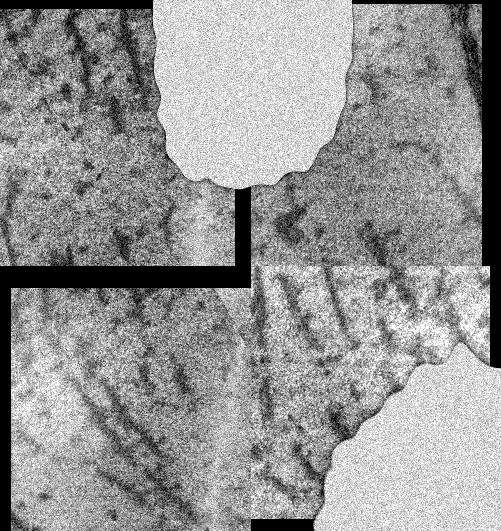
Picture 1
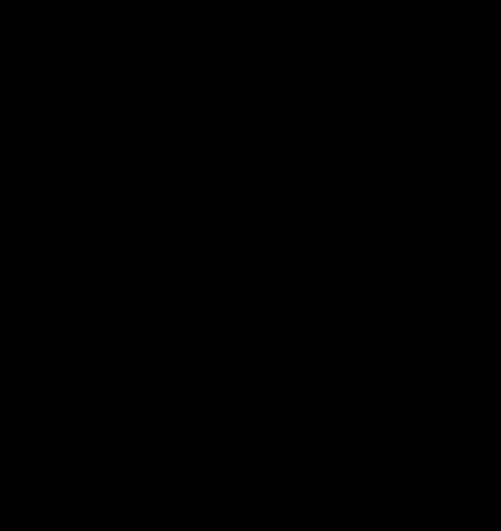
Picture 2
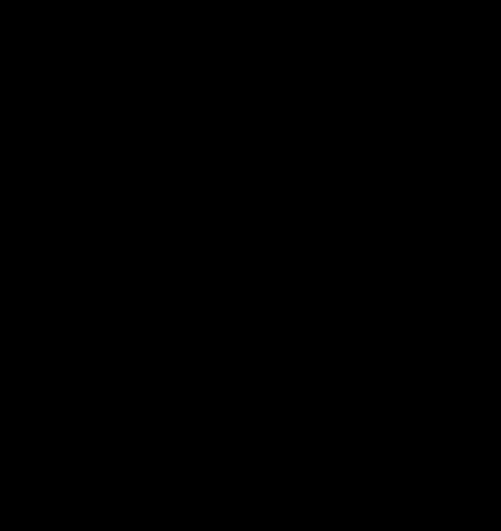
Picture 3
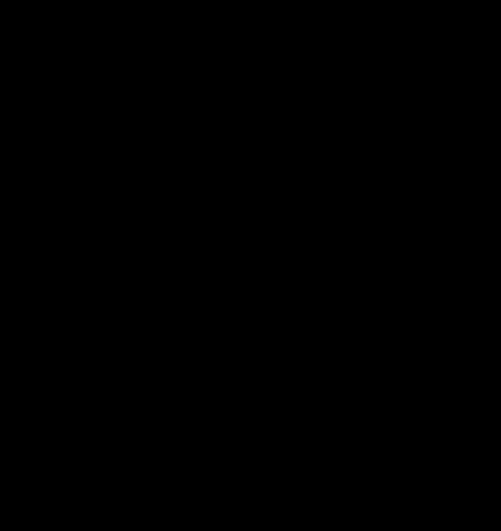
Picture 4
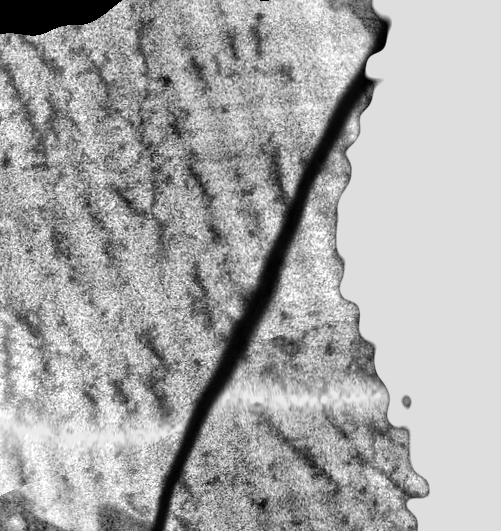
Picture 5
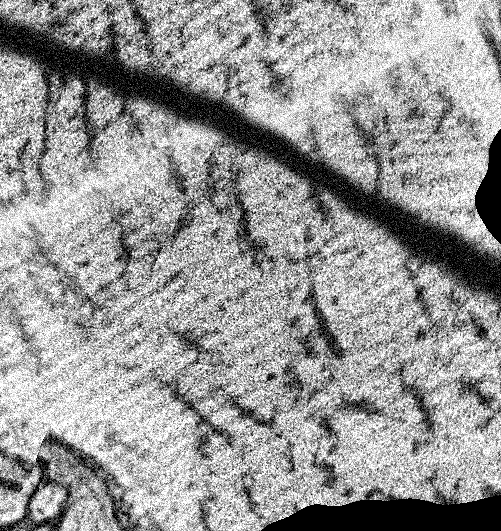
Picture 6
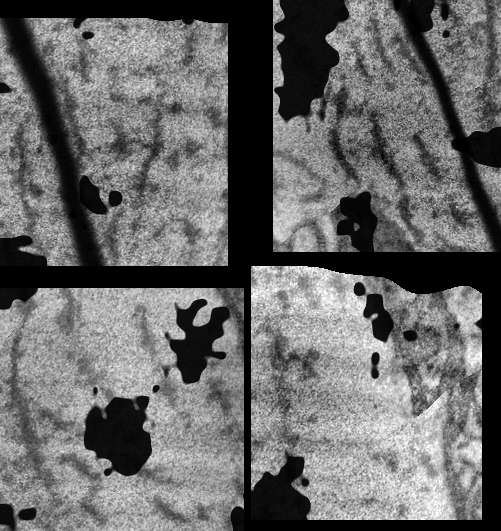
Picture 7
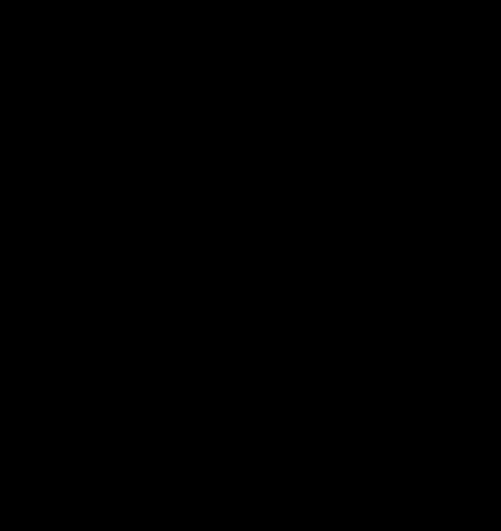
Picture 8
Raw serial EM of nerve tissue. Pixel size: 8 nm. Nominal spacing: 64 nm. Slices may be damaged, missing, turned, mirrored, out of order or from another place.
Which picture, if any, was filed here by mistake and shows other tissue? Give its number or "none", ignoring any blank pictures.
none

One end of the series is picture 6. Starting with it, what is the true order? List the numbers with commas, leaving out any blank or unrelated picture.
6, 1, 7, 5

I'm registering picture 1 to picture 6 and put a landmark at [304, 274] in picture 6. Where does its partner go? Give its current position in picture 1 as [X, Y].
[254, 321]

